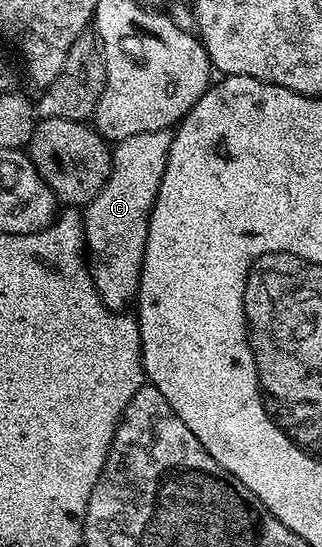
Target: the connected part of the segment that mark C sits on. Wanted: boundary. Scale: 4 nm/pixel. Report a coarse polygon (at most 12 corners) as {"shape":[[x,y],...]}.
{"shape":[[173,131],[117,141],[85,205],[94,285],[121,313],[138,295]]}

